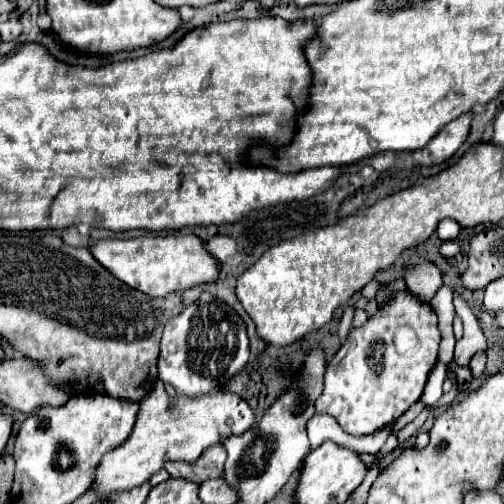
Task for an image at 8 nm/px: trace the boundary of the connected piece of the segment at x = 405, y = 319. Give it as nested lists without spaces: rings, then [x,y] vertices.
[[[400,291],[380,307],[362,327],[354,327],[348,339],[330,359],[324,393],[316,401],[316,413],[326,413],[338,421],[338,425],[350,435],[370,435],[390,423],[394,423],[412,403],[416,403],[424,391],[430,371],[438,361],[442,333],[438,329],[438,315],[430,303],[420,301],[412,291]]]

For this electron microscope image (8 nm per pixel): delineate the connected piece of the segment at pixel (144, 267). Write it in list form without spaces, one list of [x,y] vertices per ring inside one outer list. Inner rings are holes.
[[[174,233],[166,237],[146,235],[136,239],[100,239],[90,247],[90,253],[114,277],[150,297],[218,281],[218,263],[194,233]]]

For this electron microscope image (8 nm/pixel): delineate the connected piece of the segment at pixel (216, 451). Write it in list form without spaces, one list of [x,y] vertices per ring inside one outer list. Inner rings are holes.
[[[216,443],[214,447],[208,447],[200,459],[196,459],[194,463],[186,463],[186,461],[170,461],[166,463],[166,471],[178,479],[188,479],[194,483],[202,483],[202,479],[212,479],[212,477],[222,477],[224,471],[224,459],[226,459],[226,449]]]

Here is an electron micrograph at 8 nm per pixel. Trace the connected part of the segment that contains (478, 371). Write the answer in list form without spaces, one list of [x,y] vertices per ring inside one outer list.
[[[476,353],[470,361],[470,369],[472,369],[472,375],[474,377],[480,377],[483,375],[486,366],[486,355],[484,353]]]

